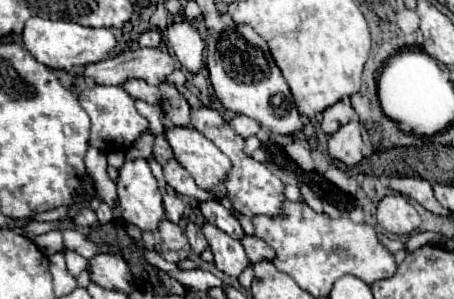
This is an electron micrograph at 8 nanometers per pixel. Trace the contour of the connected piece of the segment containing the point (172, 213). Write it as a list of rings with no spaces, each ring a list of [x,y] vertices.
[[[165,194],[163,196],[163,206],[165,206],[165,218],[179,224],[179,220],[183,216],[183,210],[185,210],[183,200],[177,194]]]

